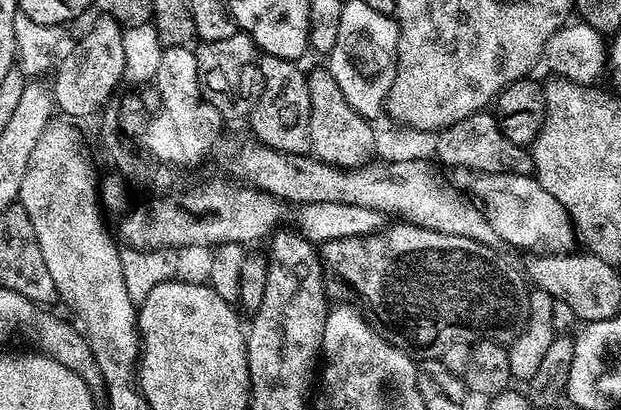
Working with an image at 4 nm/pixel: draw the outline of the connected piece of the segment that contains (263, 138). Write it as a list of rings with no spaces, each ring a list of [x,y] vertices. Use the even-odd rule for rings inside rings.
[[[264,54],[260,58],[260,95],[250,115],[250,123],[252,122],[250,134],[257,142],[266,144],[275,150],[281,150],[287,154],[307,154],[309,153],[311,144],[311,100],[305,71],[300,71],[296,66],[299,65],[291,58],[279,58],[278,56],[270,56],[269,54]]]

